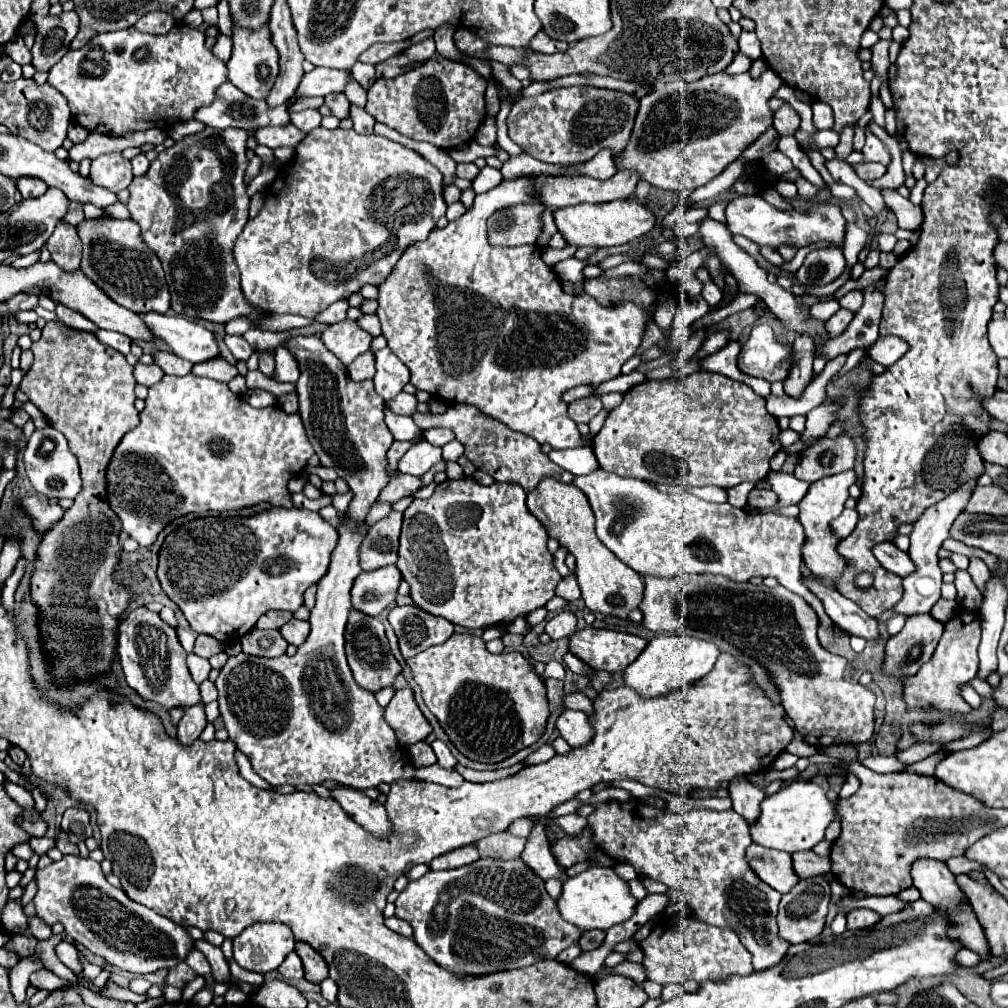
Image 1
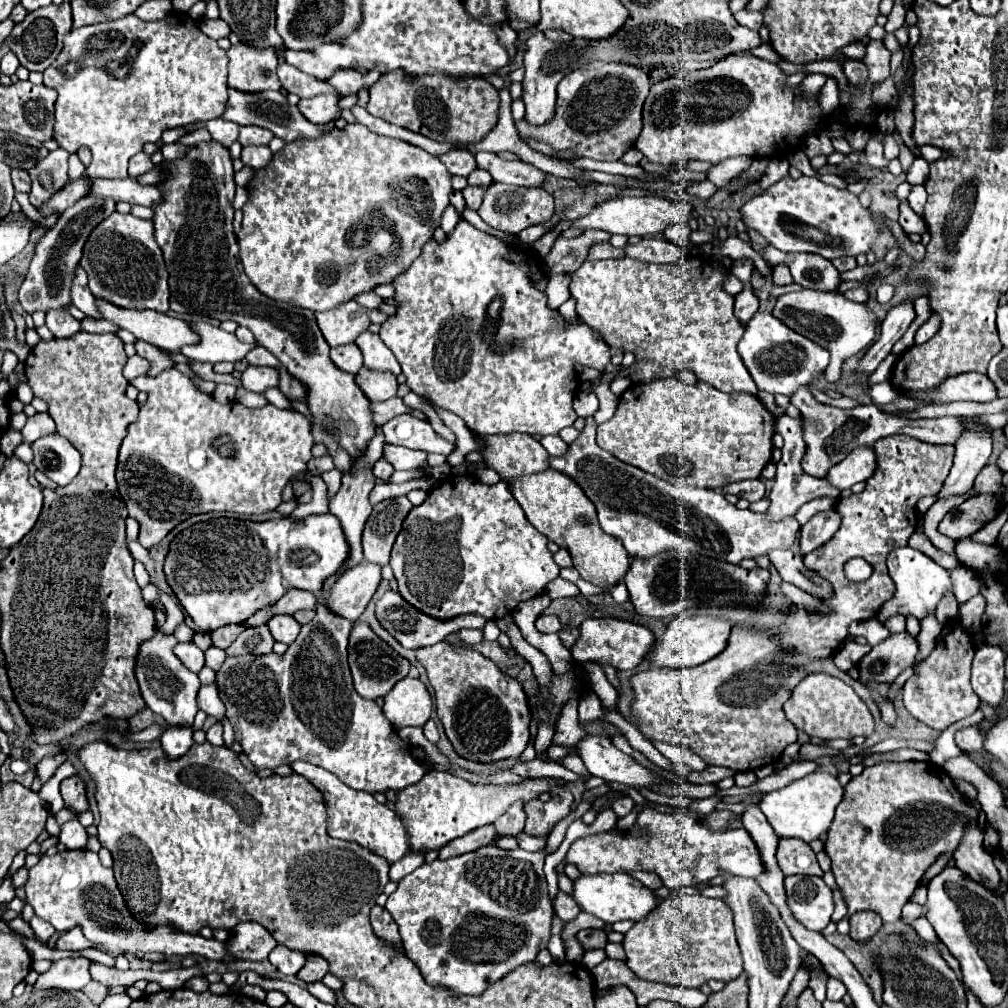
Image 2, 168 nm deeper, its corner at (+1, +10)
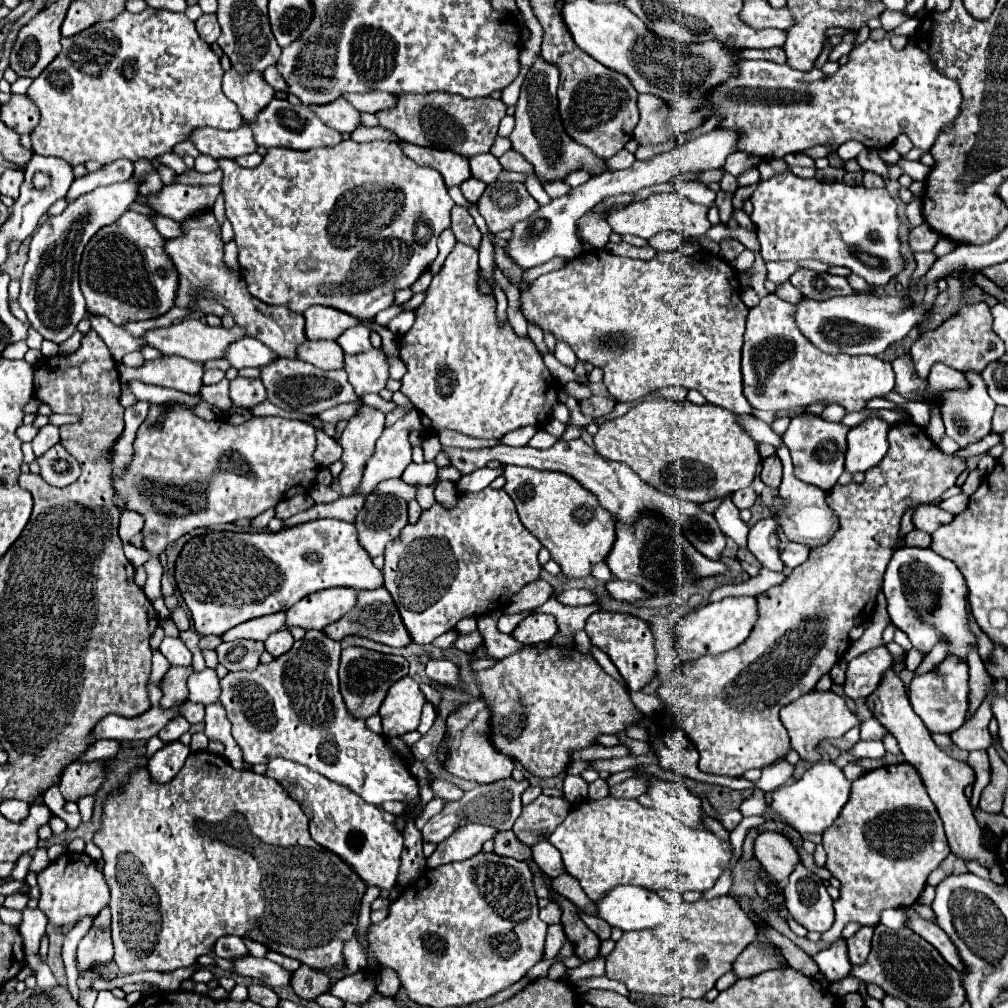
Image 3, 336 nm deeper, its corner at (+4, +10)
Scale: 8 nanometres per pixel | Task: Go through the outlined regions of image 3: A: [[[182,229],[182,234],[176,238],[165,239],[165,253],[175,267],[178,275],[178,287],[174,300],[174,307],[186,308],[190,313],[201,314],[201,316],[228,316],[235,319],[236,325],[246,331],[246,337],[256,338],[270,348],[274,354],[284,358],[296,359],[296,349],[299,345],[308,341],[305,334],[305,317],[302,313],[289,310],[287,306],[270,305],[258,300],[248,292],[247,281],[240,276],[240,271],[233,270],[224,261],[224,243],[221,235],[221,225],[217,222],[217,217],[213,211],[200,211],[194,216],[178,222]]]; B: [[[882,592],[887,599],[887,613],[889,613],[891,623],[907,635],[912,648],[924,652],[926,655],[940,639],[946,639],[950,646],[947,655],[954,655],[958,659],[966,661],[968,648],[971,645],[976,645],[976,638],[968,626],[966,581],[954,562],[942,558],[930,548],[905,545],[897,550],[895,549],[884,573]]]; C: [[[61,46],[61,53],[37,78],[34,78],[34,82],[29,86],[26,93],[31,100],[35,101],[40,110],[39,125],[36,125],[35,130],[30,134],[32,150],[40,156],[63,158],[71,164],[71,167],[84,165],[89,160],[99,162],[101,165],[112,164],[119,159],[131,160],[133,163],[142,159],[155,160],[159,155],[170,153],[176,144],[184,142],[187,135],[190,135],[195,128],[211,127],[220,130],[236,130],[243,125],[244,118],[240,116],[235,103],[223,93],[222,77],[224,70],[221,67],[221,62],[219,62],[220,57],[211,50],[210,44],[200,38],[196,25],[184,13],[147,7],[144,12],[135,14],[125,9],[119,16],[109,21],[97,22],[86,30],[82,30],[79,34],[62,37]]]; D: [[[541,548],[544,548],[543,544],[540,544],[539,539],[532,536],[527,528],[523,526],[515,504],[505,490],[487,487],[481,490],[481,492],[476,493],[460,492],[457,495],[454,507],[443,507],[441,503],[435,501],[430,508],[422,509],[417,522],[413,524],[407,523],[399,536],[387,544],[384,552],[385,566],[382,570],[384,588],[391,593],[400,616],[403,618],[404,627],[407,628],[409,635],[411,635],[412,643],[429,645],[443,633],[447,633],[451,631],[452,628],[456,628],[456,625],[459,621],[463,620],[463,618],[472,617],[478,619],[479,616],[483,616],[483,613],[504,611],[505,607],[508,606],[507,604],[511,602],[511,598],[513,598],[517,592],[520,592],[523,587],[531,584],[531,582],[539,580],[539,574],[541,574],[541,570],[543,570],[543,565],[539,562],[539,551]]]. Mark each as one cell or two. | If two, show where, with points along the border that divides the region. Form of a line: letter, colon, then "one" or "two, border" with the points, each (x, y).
A: one
B: one
C: one
D: one

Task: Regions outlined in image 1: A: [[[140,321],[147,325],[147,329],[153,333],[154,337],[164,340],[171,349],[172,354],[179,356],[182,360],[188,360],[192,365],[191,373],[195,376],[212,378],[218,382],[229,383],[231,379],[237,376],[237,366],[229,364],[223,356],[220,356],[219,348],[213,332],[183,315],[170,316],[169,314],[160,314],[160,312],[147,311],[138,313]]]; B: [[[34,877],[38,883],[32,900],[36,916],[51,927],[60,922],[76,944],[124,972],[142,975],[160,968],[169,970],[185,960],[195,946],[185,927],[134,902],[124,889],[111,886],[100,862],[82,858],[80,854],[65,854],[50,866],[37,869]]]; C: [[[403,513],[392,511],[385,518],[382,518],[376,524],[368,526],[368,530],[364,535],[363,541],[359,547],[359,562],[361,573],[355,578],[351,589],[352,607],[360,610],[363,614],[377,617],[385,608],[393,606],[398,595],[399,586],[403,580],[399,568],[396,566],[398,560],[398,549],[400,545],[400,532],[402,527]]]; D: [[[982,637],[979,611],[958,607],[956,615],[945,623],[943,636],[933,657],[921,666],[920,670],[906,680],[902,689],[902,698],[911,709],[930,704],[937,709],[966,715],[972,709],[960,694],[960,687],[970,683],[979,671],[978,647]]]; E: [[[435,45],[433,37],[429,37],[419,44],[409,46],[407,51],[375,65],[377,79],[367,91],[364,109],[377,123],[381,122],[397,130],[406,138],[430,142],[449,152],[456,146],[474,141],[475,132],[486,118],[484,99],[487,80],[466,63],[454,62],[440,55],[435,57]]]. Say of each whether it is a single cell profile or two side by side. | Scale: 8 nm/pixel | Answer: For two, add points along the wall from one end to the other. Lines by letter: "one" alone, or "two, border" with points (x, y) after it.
A: two, border (219, 356), (215, 355), (208, 360), (191, 364)
B: one
C: two, border (395, 565), (383, 565), (377, 569), (362, 571)
D: one
E: two, border (434, 56), (406, 69), (399, 75), (379, 77), (377, 79)

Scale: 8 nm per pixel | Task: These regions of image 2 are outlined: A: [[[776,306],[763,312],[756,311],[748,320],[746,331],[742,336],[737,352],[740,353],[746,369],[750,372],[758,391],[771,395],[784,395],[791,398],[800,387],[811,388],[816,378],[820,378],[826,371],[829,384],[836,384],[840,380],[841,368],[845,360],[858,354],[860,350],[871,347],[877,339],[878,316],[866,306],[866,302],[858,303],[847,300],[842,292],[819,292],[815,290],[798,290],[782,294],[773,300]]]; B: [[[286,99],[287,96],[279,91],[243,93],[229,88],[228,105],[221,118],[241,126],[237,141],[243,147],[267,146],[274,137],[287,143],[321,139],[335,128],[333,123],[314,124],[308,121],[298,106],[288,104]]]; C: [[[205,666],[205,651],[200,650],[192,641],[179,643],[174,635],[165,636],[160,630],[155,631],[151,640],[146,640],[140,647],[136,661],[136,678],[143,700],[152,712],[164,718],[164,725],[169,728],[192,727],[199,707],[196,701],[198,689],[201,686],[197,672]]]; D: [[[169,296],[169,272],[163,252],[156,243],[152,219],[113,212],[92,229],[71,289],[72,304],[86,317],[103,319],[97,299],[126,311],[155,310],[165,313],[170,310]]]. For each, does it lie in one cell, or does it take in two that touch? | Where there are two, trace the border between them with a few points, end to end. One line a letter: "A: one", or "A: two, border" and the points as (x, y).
A: two, border (771, 308), (772, 312), (789, 327), (811, 339), (829, 353), (829, 363), (826, 370)
B: two, border (241, 127), (246, 125), (263, 127), (275, 136)
C: two, border (179, 643), (173, 647), (173, 653), (196, 673)
D: two, border (79, 264), (86, 274), (87, 288), (95, 300)

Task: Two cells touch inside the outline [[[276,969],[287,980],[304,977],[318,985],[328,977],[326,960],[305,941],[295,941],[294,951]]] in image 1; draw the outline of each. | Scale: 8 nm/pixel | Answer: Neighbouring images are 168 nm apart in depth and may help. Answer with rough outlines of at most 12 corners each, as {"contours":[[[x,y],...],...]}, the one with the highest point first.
{"contours":[[[295,941],[294,952],[304,978],[320,984],[328,965],[307,942]],[[294,951],[276,969],[287,980],[304,977],[303,963]]]}

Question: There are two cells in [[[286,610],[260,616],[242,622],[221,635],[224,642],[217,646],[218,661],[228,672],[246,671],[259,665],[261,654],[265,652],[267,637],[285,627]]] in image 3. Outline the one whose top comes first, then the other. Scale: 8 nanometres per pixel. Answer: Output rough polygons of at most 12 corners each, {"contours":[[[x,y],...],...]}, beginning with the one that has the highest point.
{"contours":[[[286,610],[242,622],[222,640],[265,641],[285,627]],[[237,639],[216,648],[228,672],[259,665],[264,641]]]}

